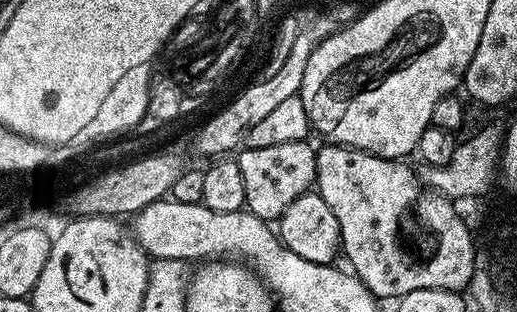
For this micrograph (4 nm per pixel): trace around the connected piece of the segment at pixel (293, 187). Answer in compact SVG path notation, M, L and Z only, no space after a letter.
M307 140L277 142L277 146L264 148L244 147L238 153L241 179L245 181L246 211L268 222L278 221L289 206L289 202L301 198L301 194L310 192L316 187L316 149L310 148L309 145Z

